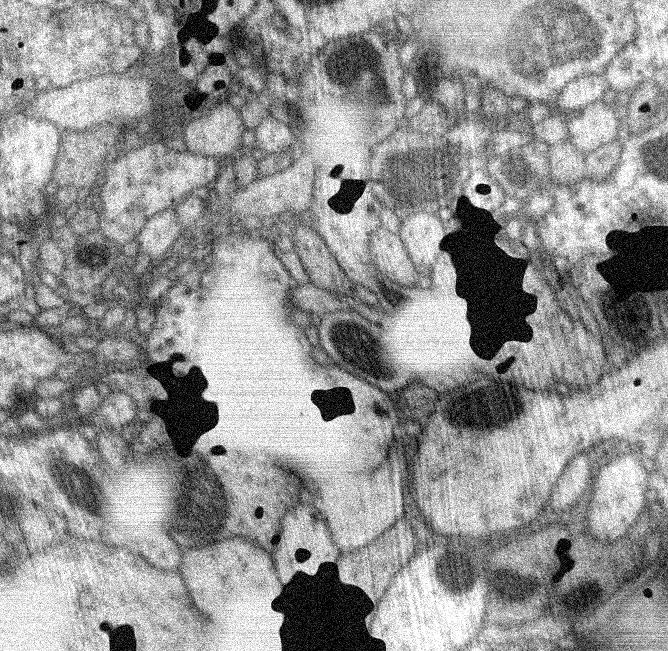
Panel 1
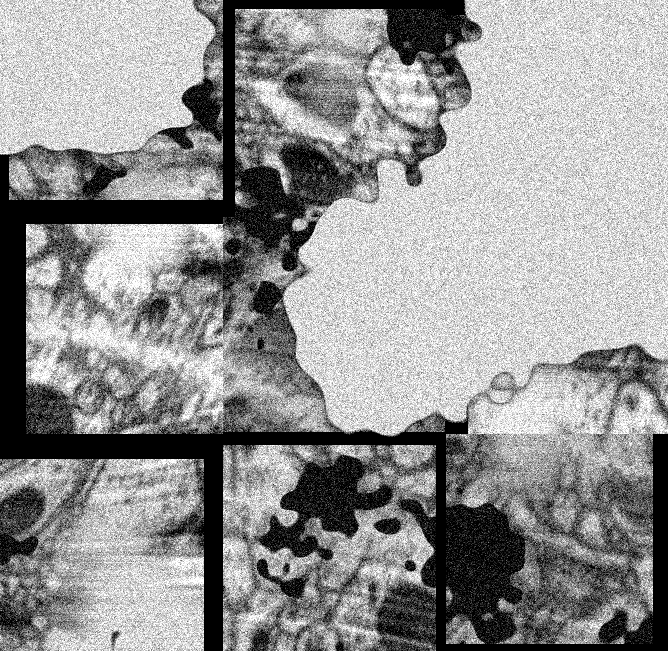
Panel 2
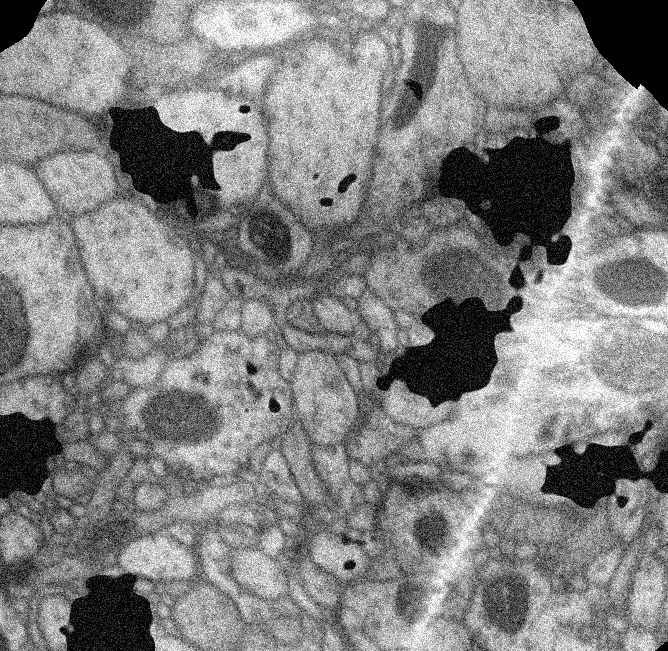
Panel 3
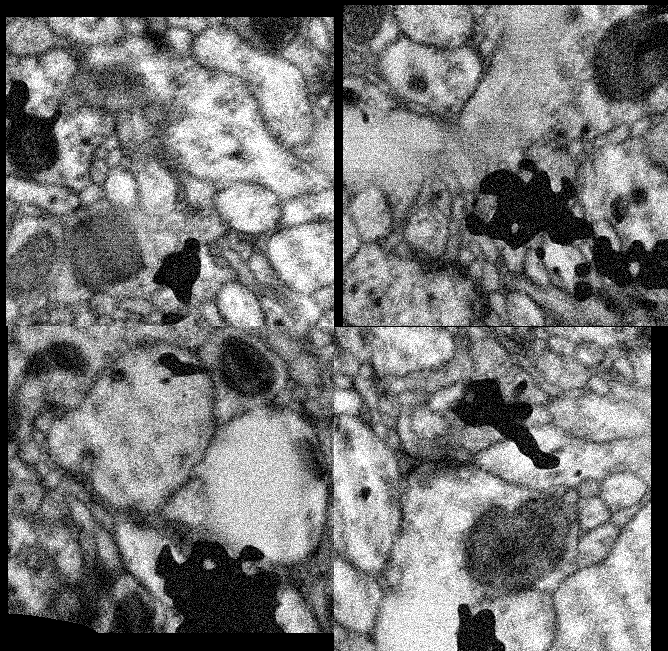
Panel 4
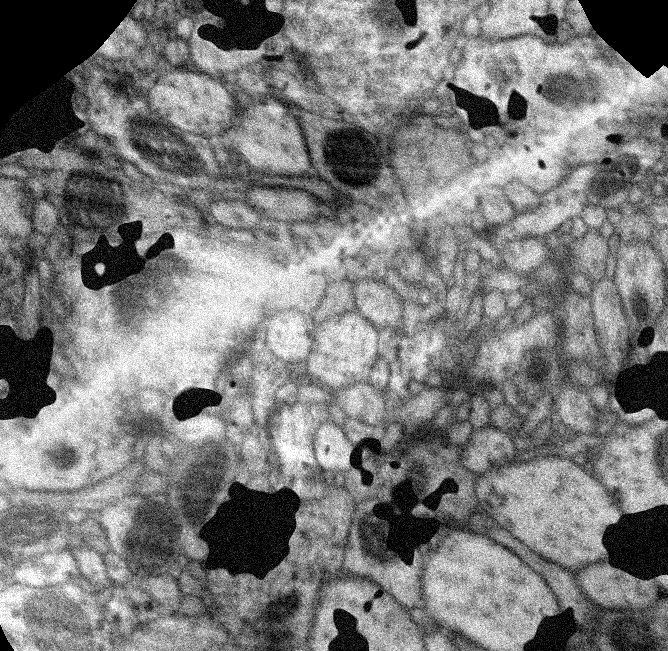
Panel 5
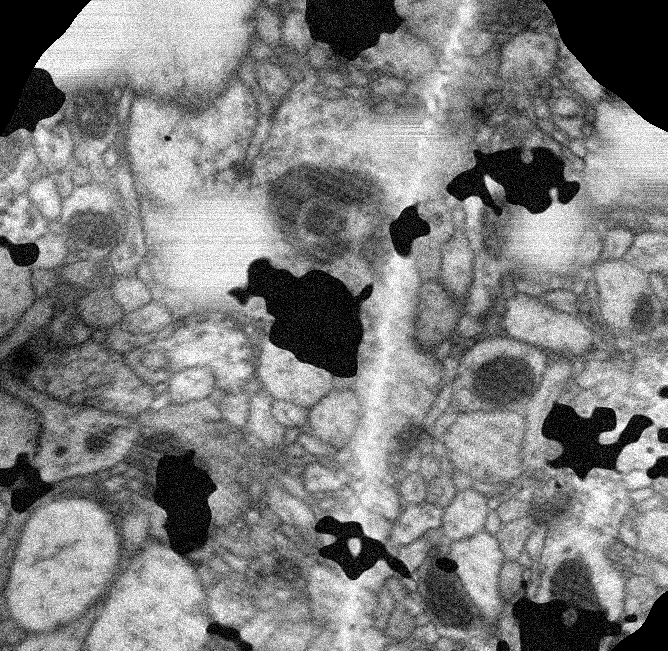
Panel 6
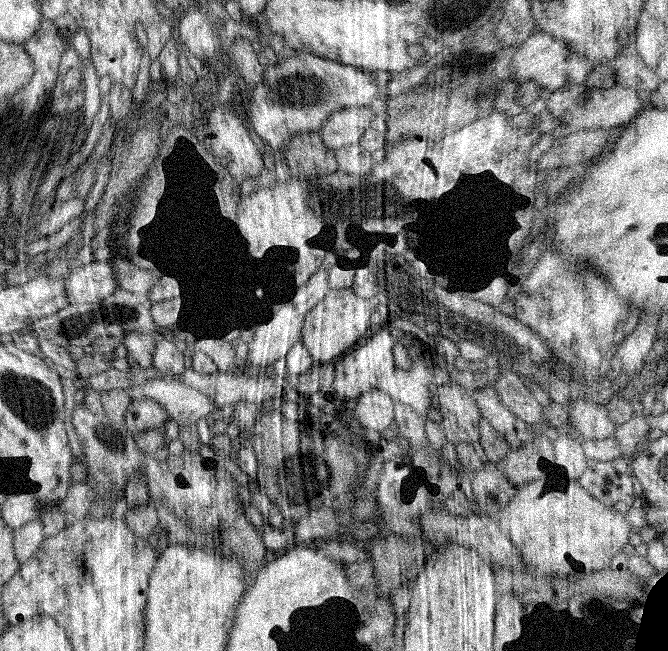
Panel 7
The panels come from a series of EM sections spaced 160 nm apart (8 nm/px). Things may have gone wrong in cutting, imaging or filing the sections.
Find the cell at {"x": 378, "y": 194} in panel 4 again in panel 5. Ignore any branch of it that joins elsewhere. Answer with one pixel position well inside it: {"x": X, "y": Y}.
{"x": 382, "y": 306}

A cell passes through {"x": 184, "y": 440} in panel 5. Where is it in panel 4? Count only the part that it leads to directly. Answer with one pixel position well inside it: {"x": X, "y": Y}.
{"x": 120, "y": 190}

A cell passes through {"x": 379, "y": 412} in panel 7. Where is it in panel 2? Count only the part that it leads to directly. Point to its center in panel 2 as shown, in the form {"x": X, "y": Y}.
{"x": 235, "y": 573}

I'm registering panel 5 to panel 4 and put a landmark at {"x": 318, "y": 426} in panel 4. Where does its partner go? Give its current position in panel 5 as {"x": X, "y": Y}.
{"x": 462, "y": 521}

